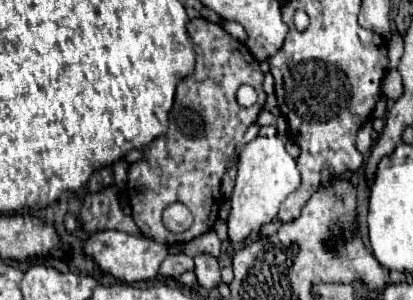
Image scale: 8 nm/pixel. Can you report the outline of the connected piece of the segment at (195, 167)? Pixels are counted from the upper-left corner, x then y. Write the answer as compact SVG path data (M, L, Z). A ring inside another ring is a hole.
M204 18L190 20L188 30L196 44L196 68L190 76L182 78L176 88L168 132L144 146L142 158L128 170L132 218L146 238L162 244L190 242L206 234L218 220L218 210L222 206L220 180L226 172L226 162L242 134L256 122L256 116L266 102L262 90L264 74L246 44L234 40L220 24ZM242 84L250 84L258 92L258 102L250 112L240 108L234 100L234 92ZM172 202L184 202L194 216L194 224L182 234L172 234L162 224L162 210Z

